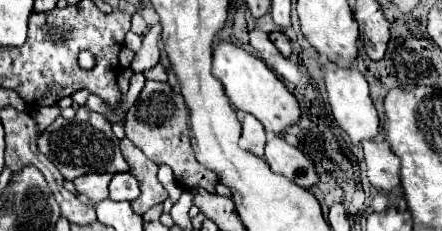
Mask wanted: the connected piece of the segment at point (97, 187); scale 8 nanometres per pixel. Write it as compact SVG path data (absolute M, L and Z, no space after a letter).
M87 174L87 176L81 176L81 178L75 178L73 184L75 184L75 190L83 196L87 196L93 204L101 202L107 198L107 186L109 186L109 180L113 178L113 174Z

